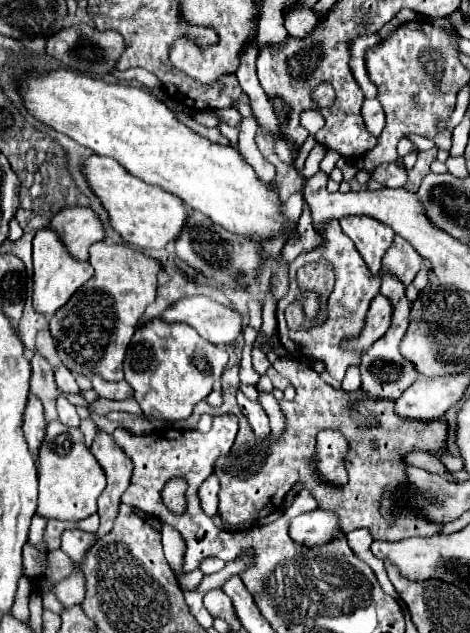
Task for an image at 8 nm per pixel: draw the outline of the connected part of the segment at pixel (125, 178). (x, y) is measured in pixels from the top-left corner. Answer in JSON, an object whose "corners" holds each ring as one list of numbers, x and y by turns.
{"corners":[[92,155,82,171,88,177,92,191,100,197,102,205,108,209,112,227,124,237,126,243,144,249,162,249,170,241,176,241,178,235,182,233,188,221,188,211,182,199,178,199,176,195,166,193,160,187,150,187,142,179,136,179,118,161,110,157]]}

